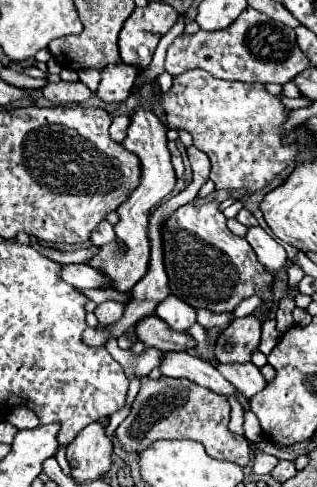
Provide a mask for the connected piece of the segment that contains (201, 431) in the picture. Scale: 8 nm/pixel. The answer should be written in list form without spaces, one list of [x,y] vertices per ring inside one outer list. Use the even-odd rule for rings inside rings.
[[[160,376],[158,380],[142,378],[142,386],[132,404],[132,410],[128,418],[116,428],[116,436],[122,448],[128,452],[140,452],[162,438],[188,438],[204,444],[208,456],[216,460],[228,460],[246,466],[250,460],[248,440],[230,432],[228,420],[228,400],[216,392],[210,392],[210,388],[202,388],[192,380],[170,380],[168,376]]]

